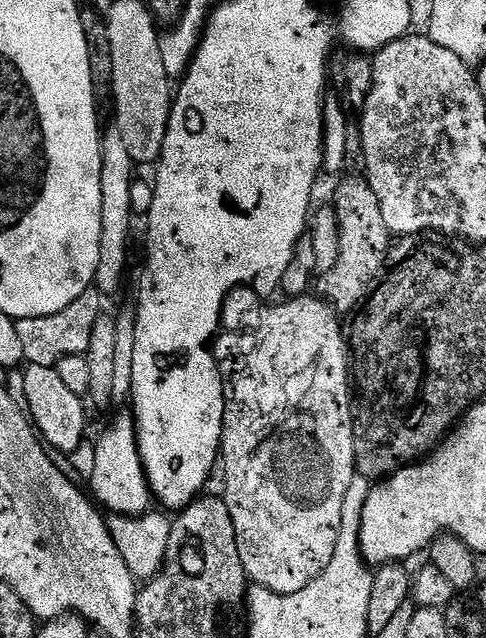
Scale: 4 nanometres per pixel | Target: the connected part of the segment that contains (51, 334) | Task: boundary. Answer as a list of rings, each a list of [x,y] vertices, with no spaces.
[[[92,288],[69,308],[61,308],[61,312],[53,312],[53,316],[37,316],[36,318],[20,318],[16,321],[17,337],[21,339],[23,361],[27,364],[55,367],[67,355],[86,355],[89,348],[89,339],[93,336],[93,324],[97,324],[99,315],[104,313],[104,295]]]

